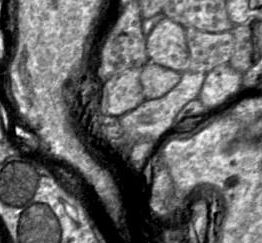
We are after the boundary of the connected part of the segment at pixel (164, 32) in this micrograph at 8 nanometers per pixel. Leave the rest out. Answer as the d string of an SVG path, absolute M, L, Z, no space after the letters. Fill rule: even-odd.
M165 17L146 37L149 62L183 73L188 71L185 28Z

